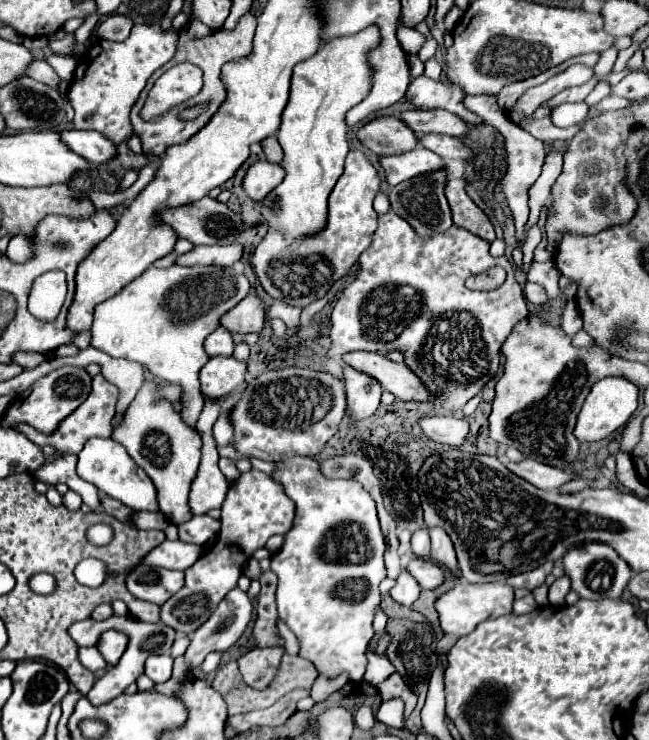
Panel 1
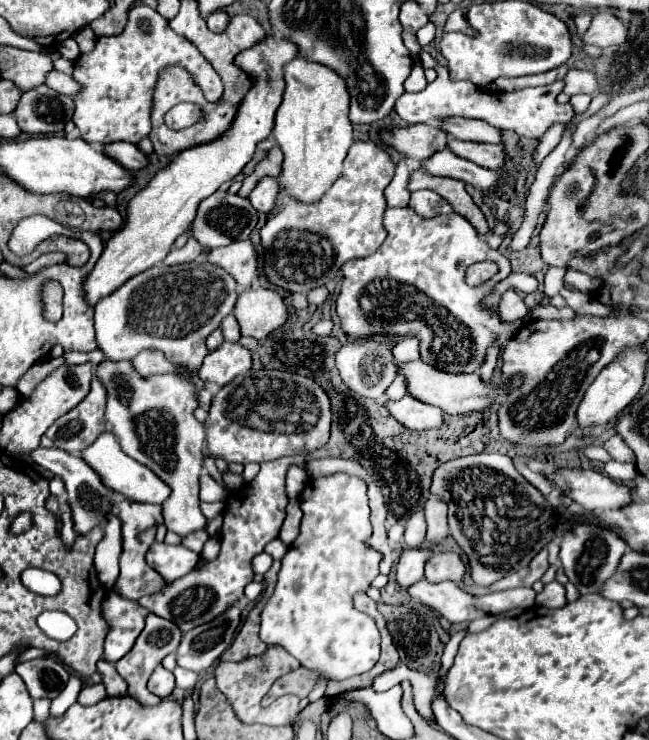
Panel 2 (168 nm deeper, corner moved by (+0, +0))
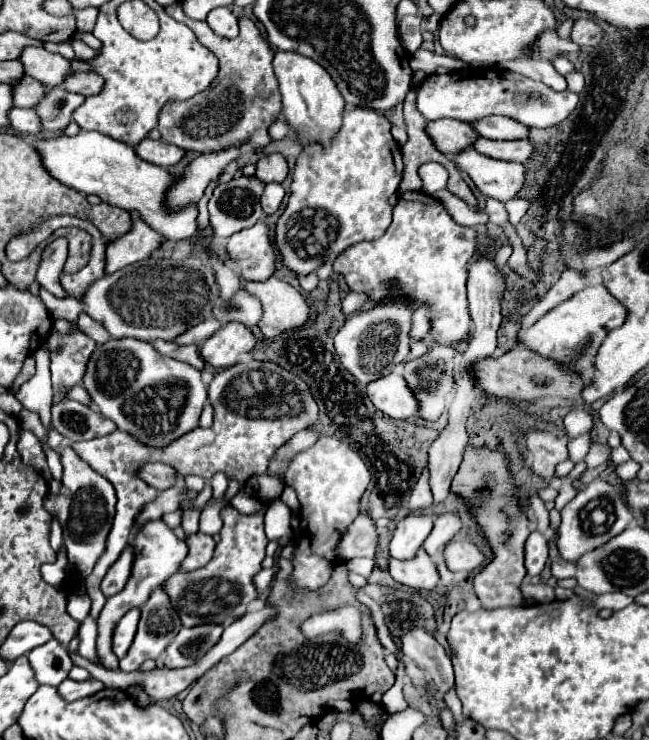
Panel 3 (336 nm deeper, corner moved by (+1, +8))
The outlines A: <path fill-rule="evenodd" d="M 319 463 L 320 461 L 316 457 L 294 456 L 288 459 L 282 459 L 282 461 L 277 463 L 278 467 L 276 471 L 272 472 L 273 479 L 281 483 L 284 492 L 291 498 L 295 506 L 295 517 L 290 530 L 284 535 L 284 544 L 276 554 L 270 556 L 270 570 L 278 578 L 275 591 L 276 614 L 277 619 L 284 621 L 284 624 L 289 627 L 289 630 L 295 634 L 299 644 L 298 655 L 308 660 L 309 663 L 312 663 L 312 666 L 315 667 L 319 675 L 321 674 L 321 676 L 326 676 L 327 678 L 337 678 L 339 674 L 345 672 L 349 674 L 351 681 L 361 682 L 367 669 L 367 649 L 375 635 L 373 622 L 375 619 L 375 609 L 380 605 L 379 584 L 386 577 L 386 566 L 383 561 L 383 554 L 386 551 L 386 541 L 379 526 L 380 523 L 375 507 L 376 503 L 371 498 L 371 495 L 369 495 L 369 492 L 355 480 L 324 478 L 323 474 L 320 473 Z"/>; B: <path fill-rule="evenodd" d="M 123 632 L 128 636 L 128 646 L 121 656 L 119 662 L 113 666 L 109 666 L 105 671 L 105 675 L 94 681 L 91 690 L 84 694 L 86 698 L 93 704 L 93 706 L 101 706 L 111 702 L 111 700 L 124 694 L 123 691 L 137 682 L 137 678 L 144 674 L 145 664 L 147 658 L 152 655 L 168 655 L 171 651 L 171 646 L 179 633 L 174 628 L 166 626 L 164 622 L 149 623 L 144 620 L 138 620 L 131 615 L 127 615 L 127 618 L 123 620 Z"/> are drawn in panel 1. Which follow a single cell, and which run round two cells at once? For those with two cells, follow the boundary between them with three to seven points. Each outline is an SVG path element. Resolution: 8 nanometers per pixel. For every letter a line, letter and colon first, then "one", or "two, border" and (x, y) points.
A: one
B: one

